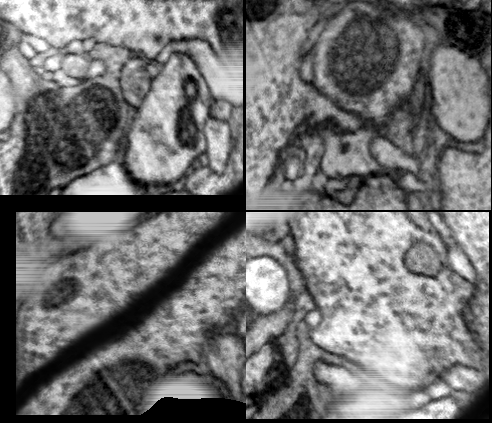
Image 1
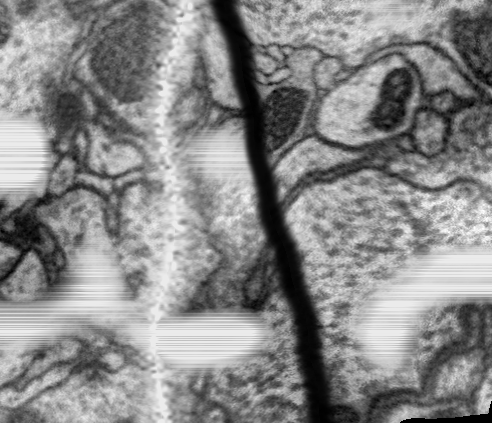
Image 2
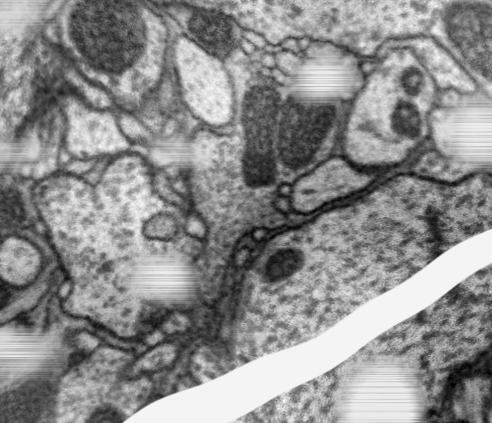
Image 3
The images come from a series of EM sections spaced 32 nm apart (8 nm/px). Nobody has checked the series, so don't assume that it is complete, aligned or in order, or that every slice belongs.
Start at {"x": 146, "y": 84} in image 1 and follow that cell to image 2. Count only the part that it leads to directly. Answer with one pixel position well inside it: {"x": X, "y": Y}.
{"x": 328, "y": 69}

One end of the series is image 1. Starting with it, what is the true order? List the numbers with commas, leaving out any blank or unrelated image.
1, 3, 2

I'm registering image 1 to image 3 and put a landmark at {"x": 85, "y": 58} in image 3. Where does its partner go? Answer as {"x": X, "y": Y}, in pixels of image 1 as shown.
{"x": 338, "y": 90}

